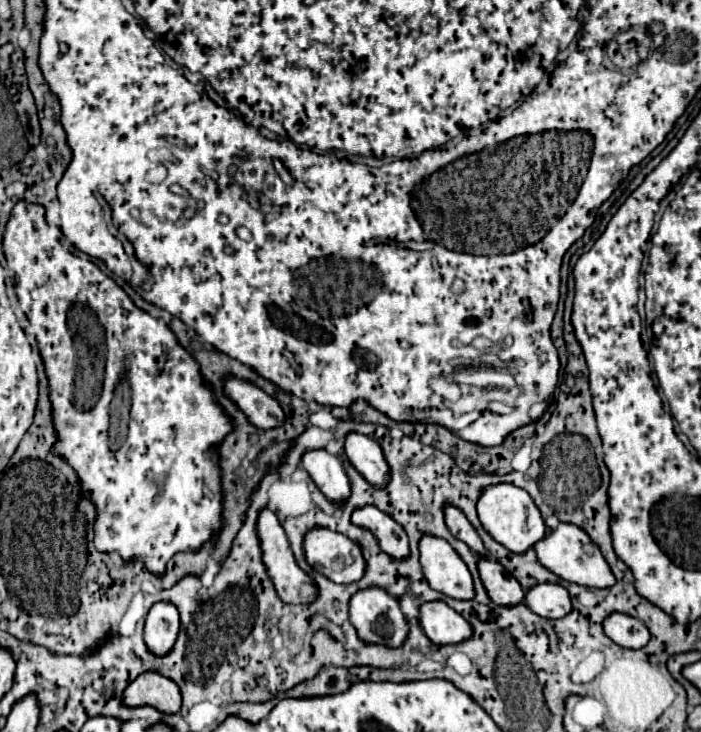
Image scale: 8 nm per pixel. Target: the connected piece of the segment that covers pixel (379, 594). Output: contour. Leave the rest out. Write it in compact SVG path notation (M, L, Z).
M369 587L355 593L349 601L349 619L357 629L357 635L363 643L369 645L385 645L385 647L401 647L409 635L409 625L405 615L401 613L399 601L393 599L387 591L379 587Z

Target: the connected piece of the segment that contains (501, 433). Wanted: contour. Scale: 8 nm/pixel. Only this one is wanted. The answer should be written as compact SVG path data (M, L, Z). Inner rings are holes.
M525 405L525 409L519 409L521 413L509 413L509 415L499 415L486 410L467 429L455 431L455 433L459 437L463 437L465 441L471 441L471 443L477 443L483 447L501 445L509 433L531 423L531 419L527 415L527 407L529 405Z

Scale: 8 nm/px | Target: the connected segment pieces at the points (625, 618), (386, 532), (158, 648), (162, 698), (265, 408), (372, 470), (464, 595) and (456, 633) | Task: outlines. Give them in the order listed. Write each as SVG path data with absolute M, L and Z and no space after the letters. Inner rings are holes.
M623 613L609 615L603 627L609 639L627 649L641 649L650 639L650 632L641 620Z
M361 507L353 513L351 517L353 525L365 527L369 529L375 539L379 541L381 549L393 557L393 559L407 559L409 557L409 541L407 541L407 533L405 529L395 523L389 515L385 515L383 511L379 511L377 507Z
M155 603L145 619L145 645L157 657L171 653L179 633L179 613L171 603Z
M147 671L139 675L125 691L123 691L123 705L127 707L143 707L151 705L161 713L177 713L181 709L181 695L177 685L155 673Z
M235 377L225 379L225 393L241 407L241 411L249 417L249 421L259 429L273 429L283 425L285 413L277 399L261 391L249 381L241 381Z
M351 433L345 439L345 451L351 465L367 479L367 483L371 483L375 489L387 487L387 481L391 479L389 465L377 441L359 433Z
M423 535L419 551L425 579L435 591L441 591L447 597L455 597L461 601L475 597L473 577L463 559L447 541Z
M443 601L423 603L419 623L425 635L435 645L455 645L467 641L473 635L469 621L465 621L457 611L453 611Z

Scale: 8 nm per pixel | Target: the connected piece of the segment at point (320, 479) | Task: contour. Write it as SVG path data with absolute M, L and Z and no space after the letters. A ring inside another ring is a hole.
M323 449L309 451L303 457L303 467L329 501L339 503L339 505L347 501L347 497L351 495L349 479L343 471L343 465L339 463L335 455Z

